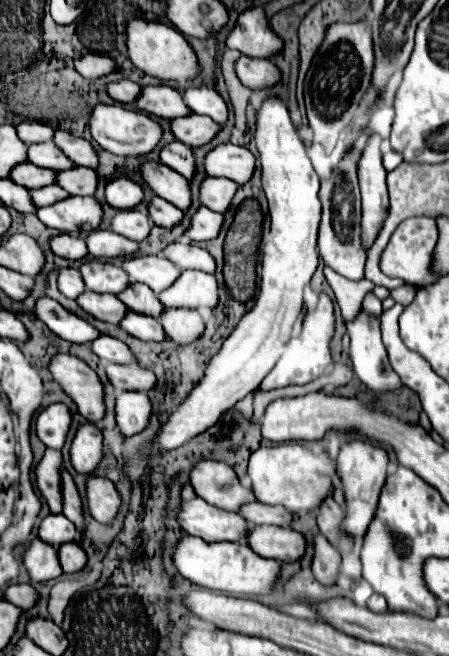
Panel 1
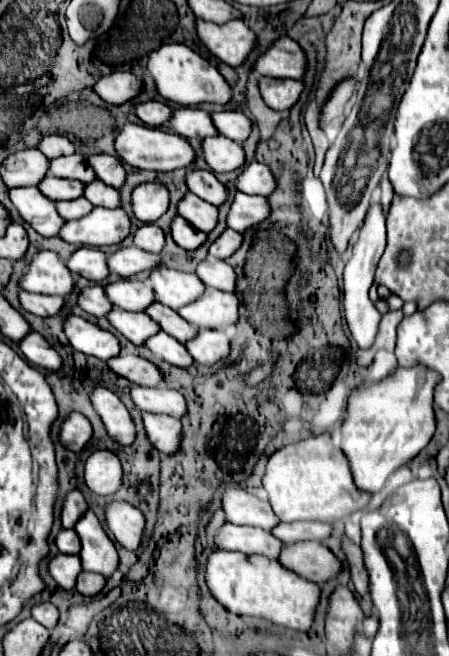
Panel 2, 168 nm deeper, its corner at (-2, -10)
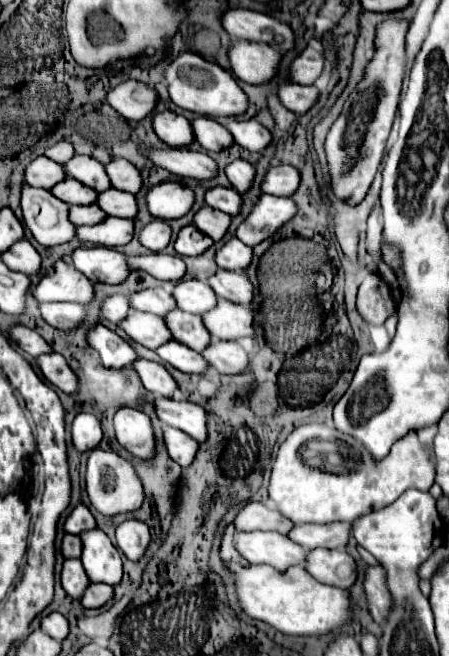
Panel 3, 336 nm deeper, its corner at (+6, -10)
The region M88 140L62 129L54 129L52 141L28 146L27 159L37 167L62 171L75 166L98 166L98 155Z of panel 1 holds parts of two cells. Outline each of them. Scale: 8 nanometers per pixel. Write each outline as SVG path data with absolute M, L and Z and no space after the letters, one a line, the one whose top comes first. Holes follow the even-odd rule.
M54 129L52 142L75 166L97 168L98 155L93 150L92 143L85 138L62 129Z
M52 141L29 145L26 161L30 161L37 167L51 169L55 172L75 167L75 164Z

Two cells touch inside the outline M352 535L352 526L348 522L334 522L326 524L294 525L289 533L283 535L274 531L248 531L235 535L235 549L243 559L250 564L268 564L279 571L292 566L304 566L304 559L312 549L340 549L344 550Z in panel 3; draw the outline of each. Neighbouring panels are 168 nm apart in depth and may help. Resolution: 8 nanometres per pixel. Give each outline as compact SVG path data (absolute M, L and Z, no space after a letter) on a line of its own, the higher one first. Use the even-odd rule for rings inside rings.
M334 522L294 525L286 537L308 552L318 548L344 550L351 535L352 526L348 522Z
M248 531L235 535L235 549L250 564L268 564L279 571L304 566L307 551L289 537L274 531Z

